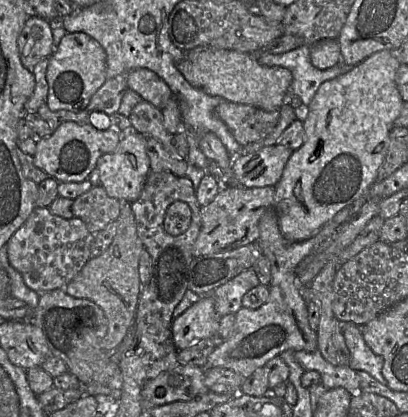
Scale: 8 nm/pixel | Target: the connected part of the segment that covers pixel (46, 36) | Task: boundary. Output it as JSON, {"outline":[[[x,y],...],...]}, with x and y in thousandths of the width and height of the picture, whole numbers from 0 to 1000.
{"outline":[[[69,41],[44,110],[54,153],[81,175],[83,161],[135,120],[123,53],[100,41]]]}

